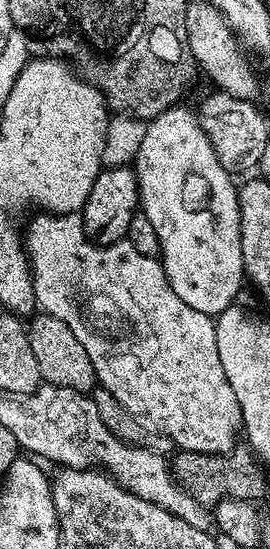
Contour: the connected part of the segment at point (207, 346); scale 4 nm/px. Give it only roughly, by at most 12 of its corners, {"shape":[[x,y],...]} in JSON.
{"shape":[[37,212],[37,306],[174,447],[243,430],[214,319],[157,258]]}

